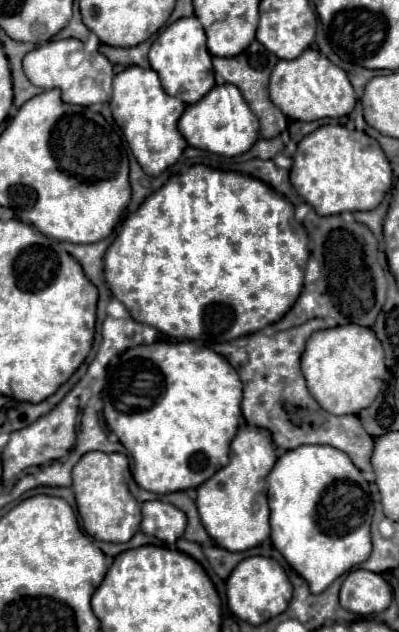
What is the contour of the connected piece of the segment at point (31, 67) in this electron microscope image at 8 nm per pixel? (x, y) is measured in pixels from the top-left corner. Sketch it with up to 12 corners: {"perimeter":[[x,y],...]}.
{"perimeter":[[53,40],[27,54],[23,70],[67,104],[111,98],[113,64],[99,52],[79,66],[83,44]]}

